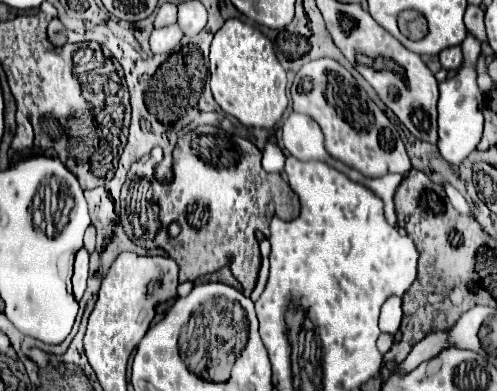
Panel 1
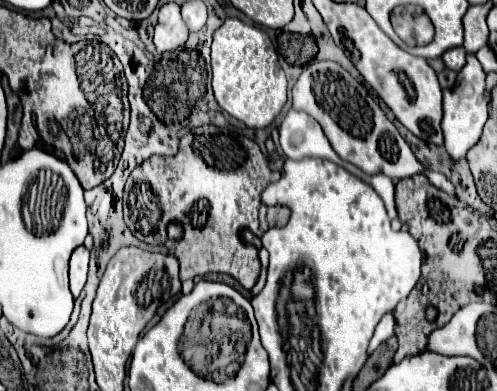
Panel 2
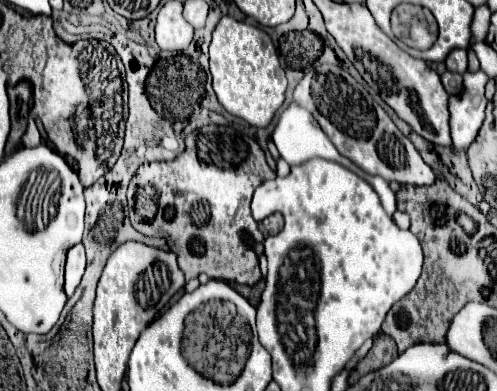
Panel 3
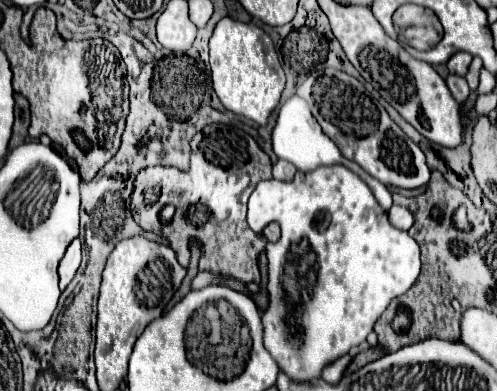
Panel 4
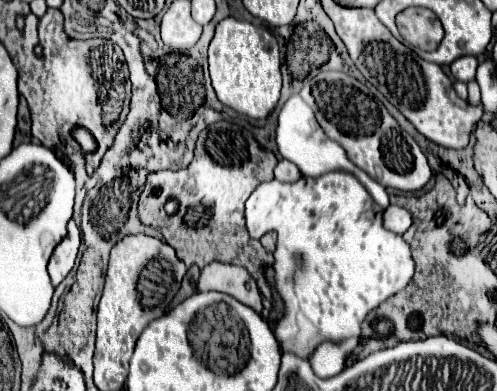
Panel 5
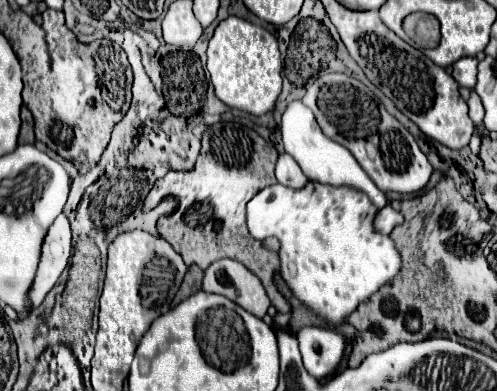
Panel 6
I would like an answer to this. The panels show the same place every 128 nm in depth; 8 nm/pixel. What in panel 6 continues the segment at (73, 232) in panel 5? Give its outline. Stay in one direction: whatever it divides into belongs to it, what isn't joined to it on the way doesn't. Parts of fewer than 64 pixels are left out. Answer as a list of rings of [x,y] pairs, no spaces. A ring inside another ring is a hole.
[[[60,214],[48,228],[42,250],[40,250],[40,264],[34,276],[34,282],[28,290],[28,300],[32,308],[38,308],[44,296],[60,278],[62,270],[68,266],[68,258],[72,254],[72,234],[70,224],[64,214]]]

